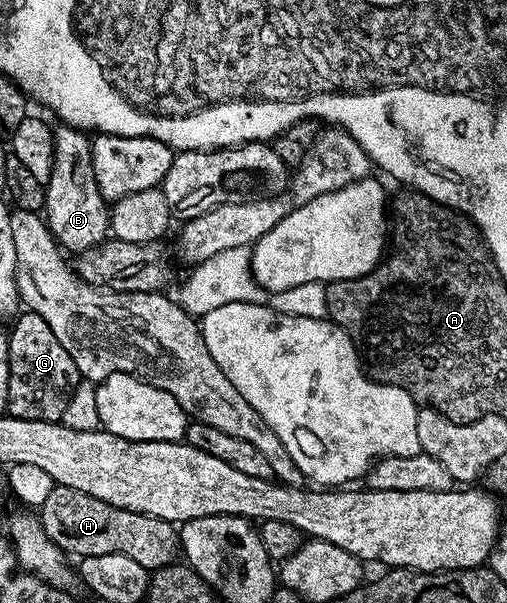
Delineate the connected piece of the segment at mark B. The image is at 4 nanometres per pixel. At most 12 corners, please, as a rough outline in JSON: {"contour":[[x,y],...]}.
{"contour":[[53,127],[44,217],[63,251],[98,245],[108,203],[91,139]]}

